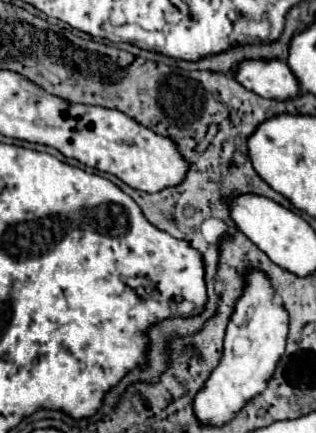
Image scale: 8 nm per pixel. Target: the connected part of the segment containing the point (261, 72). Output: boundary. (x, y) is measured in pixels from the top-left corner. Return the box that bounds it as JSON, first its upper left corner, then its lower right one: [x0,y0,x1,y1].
[231,59,299,99]

